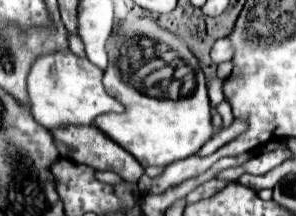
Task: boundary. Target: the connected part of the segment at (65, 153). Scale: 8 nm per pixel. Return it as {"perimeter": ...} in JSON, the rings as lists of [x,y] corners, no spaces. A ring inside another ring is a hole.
{"perimeter":[[[89,126],[89,128],[65,128],[65,132],[51,132],[51,134],[55,136],[59,154],[63,158],[69,158],[69,160],[79,162],[79,164],[87,164],[87,166],[97,168],[97,170],[111,170],[111,172],[119,174],[129,184],[137,184],[139,178],[143,176],[141,164],[127,150],[123,150],[109,136],[105,136],[97,126]]]}

